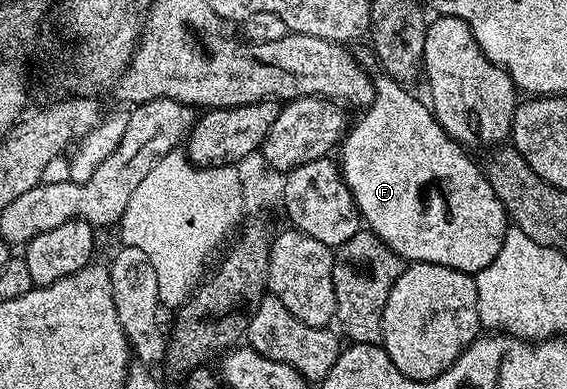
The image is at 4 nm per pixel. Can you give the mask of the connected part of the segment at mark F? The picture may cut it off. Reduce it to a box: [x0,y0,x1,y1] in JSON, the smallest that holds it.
[337,77,509,273]

